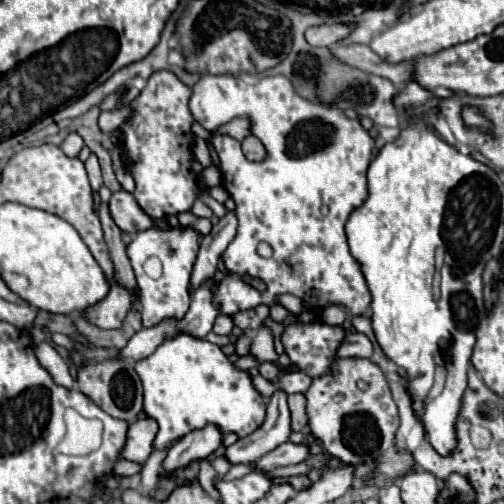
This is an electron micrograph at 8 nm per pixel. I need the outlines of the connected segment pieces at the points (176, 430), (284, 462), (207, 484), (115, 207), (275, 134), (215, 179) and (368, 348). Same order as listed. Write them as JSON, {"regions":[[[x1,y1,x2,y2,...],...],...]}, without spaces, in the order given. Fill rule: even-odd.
{"regions":[[[179,334,175,340,165,340,151,356,135,362,135,370,145,388,143,410,159,426,153,440,159,450,203,424,219,424,225,434,235,432,243,438,265,420,265,400,253,388,251,376,237,370,217,344]],[[291,440,279,444,275,450,271,450,267,456,263,456,259,462,255,462,259,472,267,472,273,470,277,466,293,466,299,464,303,460,307,460,311,456,309,444,295,444]],[[201,459,199,464,200,464,200,470,198,474,198,479,199,479,199,483,201,484,201,487,203,488,203,490,205,490,205,492,207,492,207,494,209,494,209,496,211,496,211,498,213,495,215,500,221,502,219,492,217,492,217,489,213,484,213,479,217,474,216,471,207,462,206,459]],[[127,190,113,192,113,196,109,200,109,208,111,208,113,220,117,222,117,226,123,232,137,234,155,224,155,220,137,204,133,194,129,194]],[[205,74,191,90,189,110,191,116,211,132,217,130,217,126,231,122,233,118,249,116,253,136,257,136,267,150,267,158,263,162,249,162,241,152,239,140,231,136,213,138,213,146,219,154,219,168,223,172,223,186,235,200,235,214,239,218,237,236,223,252,223,262,229,274,219,284,215,296,221,312,233,316,235,312,251,310,259,304,271,306,279,294,289,292,299,296,307,310,323,310,329,304,343,304,351,314,367,314,371,294,359,264,347,248,345,236,347,216,367,198,367,168,373,158,371,150,375,144,361,122,345,118,339,108,329,108,319,102,309,102,301,96,295,96,285,76,267,76,257,84,247,86,237,76],[259,242,267,242,273,248,271,258,261,258,257,254],[249,278,259,278,265,284,265,290,253,288]],[[215,164,203,168,201,178,203,178,203,182,205,182,207,188,213,188,213,186,219,186,221,184,221,172,219,172,219,168]],[[361,332,347,334,337,352,339,358,369,358,371,354,373,354,373,344]]]}

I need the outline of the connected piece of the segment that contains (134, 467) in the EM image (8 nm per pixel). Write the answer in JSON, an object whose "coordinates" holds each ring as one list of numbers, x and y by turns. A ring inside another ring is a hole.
{"coordinates":[[117,460,115,464,113,464,113,472,117,474,117,476,133,476,133,474,137,474,137,472,141,472,141,464,135,464,135,462,129,462,129,460]]}

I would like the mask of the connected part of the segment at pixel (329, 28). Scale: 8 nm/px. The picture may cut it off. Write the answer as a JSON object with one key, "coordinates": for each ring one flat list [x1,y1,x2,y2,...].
{"coordinates":[[323,24,323,26,313,26,305,32,305,40,311,46,331,46,343,40,351,32,351,26,345,24]]}

